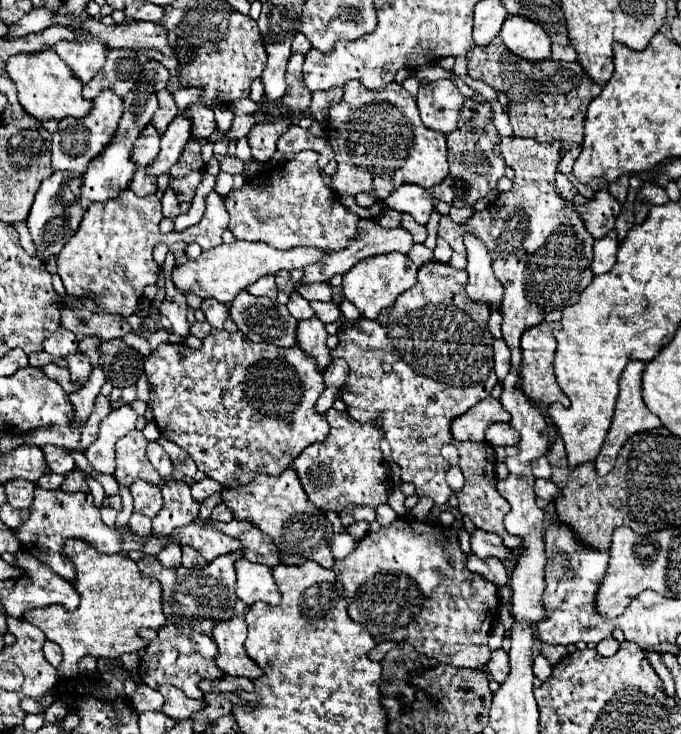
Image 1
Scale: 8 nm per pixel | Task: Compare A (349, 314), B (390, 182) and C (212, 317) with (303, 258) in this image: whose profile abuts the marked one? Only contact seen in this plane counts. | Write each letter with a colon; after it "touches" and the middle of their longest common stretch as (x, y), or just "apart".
A: apart
B: apart
C: touches (216, 299)

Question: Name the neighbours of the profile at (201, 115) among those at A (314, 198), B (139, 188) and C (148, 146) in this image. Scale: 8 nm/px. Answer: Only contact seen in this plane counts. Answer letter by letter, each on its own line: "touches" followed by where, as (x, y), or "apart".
A: apart
B: apart
C: apart

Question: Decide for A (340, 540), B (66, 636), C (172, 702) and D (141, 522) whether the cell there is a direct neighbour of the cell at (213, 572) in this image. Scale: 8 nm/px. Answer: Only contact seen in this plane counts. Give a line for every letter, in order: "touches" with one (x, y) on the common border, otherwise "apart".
A: apart
B: touches (162, 606)
C: touches (181, 690)
D: apart

